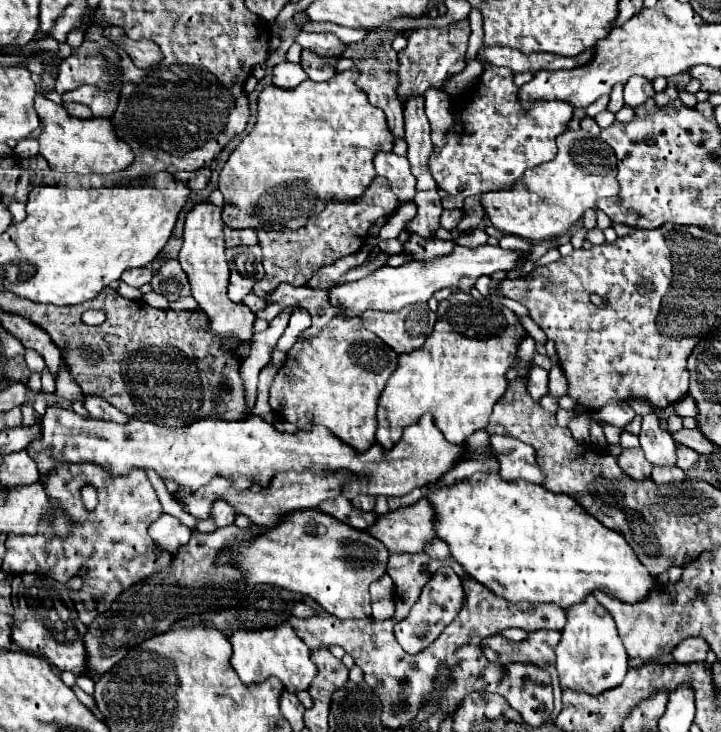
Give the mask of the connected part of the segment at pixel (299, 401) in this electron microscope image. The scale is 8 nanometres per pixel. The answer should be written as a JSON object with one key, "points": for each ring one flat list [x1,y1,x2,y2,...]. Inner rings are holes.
{"points":[[336,316,320,332,320,336,306,340,306,342,296,342,294,348,288,350,286,362,274,376,274,382,270,386,270,406,284,420,296,424,298,430,308,430,312,424,322,424,328,430,332,430,336,438,340,438,342,442,348,442,348,446,352,446,354,450,364,452,376,442,374,440,376,402,378,402,382,388,386,386,388,376,396,370,398,354,390,346,386,346,380,338,376,338,376,334,368,332,366,328,354,328,358,324,356,320,360,318,342,320]]}

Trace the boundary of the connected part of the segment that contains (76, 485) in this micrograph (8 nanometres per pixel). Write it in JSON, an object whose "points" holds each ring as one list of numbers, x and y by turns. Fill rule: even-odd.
{"points":[[92,464,58,466,44,480,44,486,48,498,68,510,70,518,78,520,82,526,64,538,50,534,50,528,44,522,40,524,44,528,38,528,36,536,8,534,2,570,10,574,40,572,58,582,68,582,82,566,86,566,88,570,82,578,84,588,72,594,78,618,86,626,90,626,98,614,108,610,124,590,148,580,154,572,170,568,172,556,168,556,168,552,160,552,146,532,148,526,160,518,162,504,144,470,132,470,128,476,110,476,108,470],[84,484,92,484,98,490,98,506,92,512,84,508,80,498]]}

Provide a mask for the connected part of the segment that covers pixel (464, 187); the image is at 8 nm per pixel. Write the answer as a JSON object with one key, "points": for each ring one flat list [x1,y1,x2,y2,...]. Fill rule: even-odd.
{"points":[[484,66,468,102,454,110,454,124,446,146,430,156,430,172,450,196,476,196,510,188,526,170,554,158,554,140,566,130,572,106,566,102,538,102,528,112,518,104,518,86,508,68]]}

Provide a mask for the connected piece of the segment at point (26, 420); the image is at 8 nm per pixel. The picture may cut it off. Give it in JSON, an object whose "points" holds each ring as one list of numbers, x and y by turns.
{"points":[[22,405,21,407,23,425,31,426,40,422,40,416,31,405]]}

